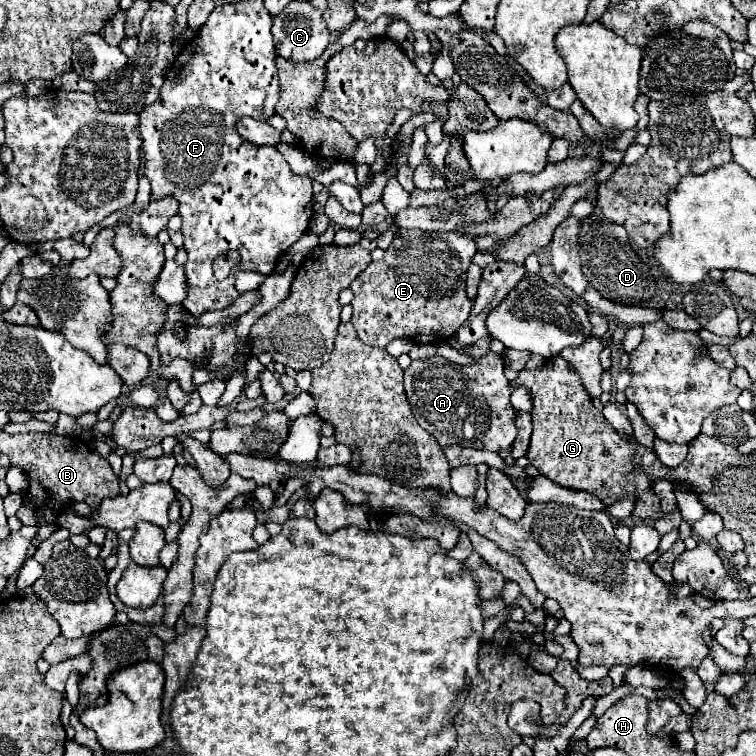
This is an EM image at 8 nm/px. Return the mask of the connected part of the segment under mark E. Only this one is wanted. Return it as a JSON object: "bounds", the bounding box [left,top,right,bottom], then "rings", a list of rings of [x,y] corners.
{"bounds":[350,228,476,348],"rings":[[[398,228],[392,244],[386,248],[386,254],[378,262],[370,262],[364,272],[356,276],[350,290],[354,292],[352,300],[352,324],[356,328],[358,338],[368,346],[384,348],[396,338],[408,338],[418,344],[442,342],[456,334],[462,322],[468,318],[472,310],[472,300],[466,296],[464,274],[476,254],[476,242],[470,236],[460,236],[456,232],[422,232],[422,230],[404,230]]]}

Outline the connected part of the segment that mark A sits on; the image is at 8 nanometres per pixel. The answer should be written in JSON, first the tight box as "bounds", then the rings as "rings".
{"bounds":[404,354,514,452],"rings":[[[486,354],[476,364],[456,364],[442,356],[414,360],[404,370],[404,390],[418,424],[434,434],[440,446],[466,446],[490,452],[506,452],[514,438],[514,408],[510,404],[510,382],[504,376],[500,354]]]}

